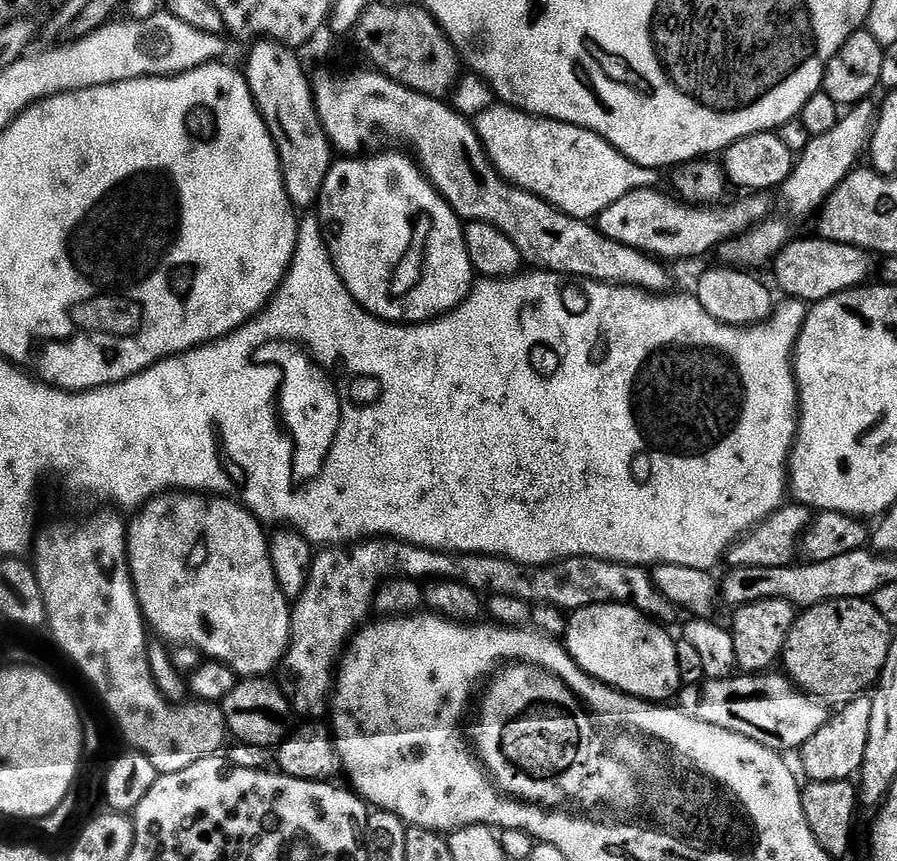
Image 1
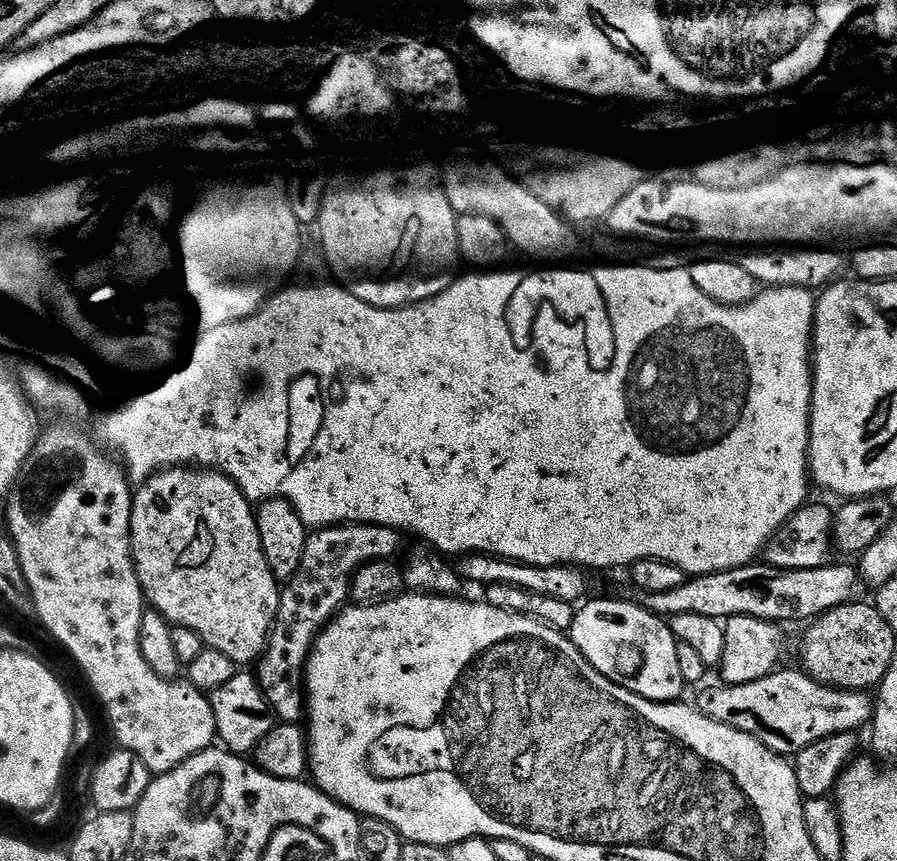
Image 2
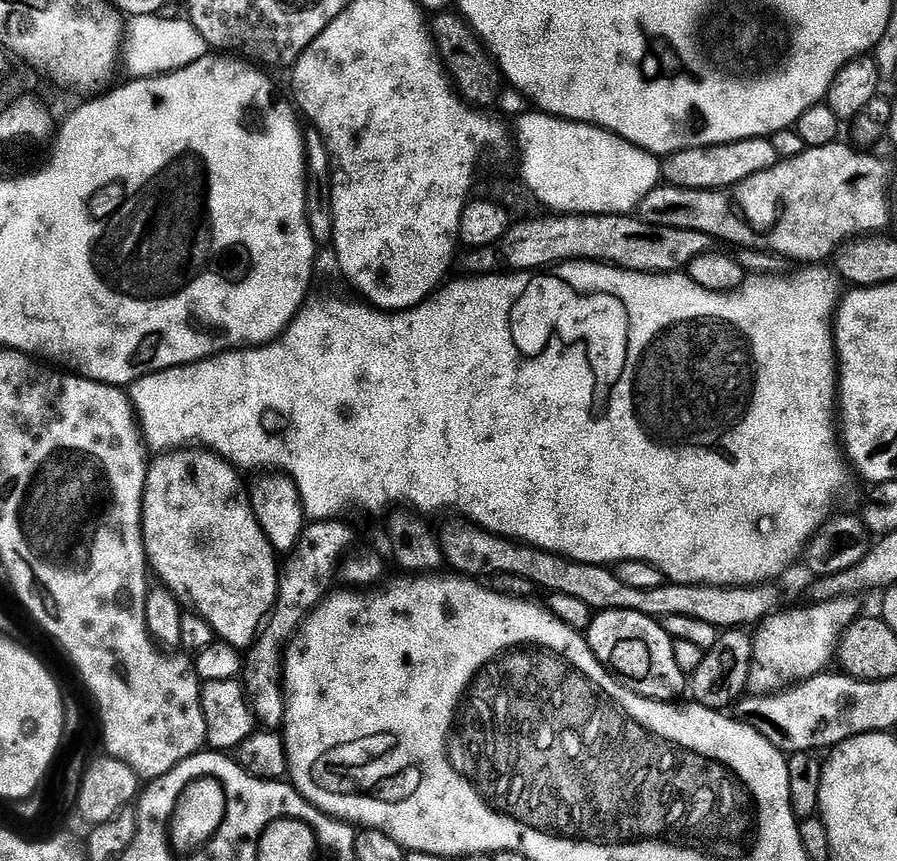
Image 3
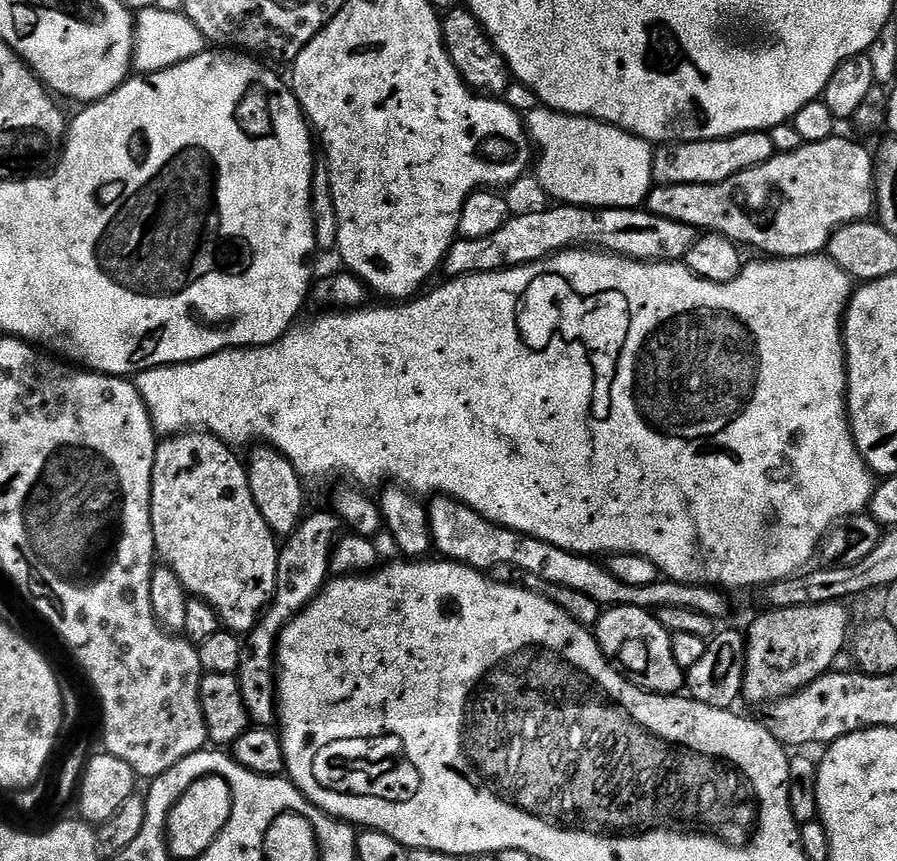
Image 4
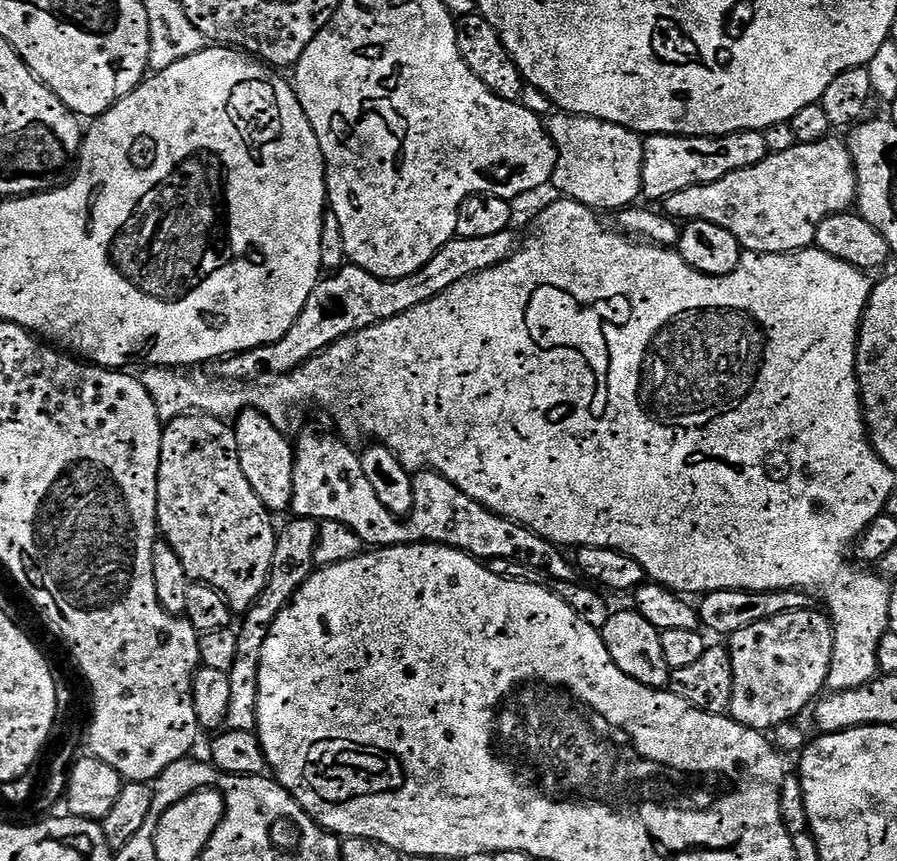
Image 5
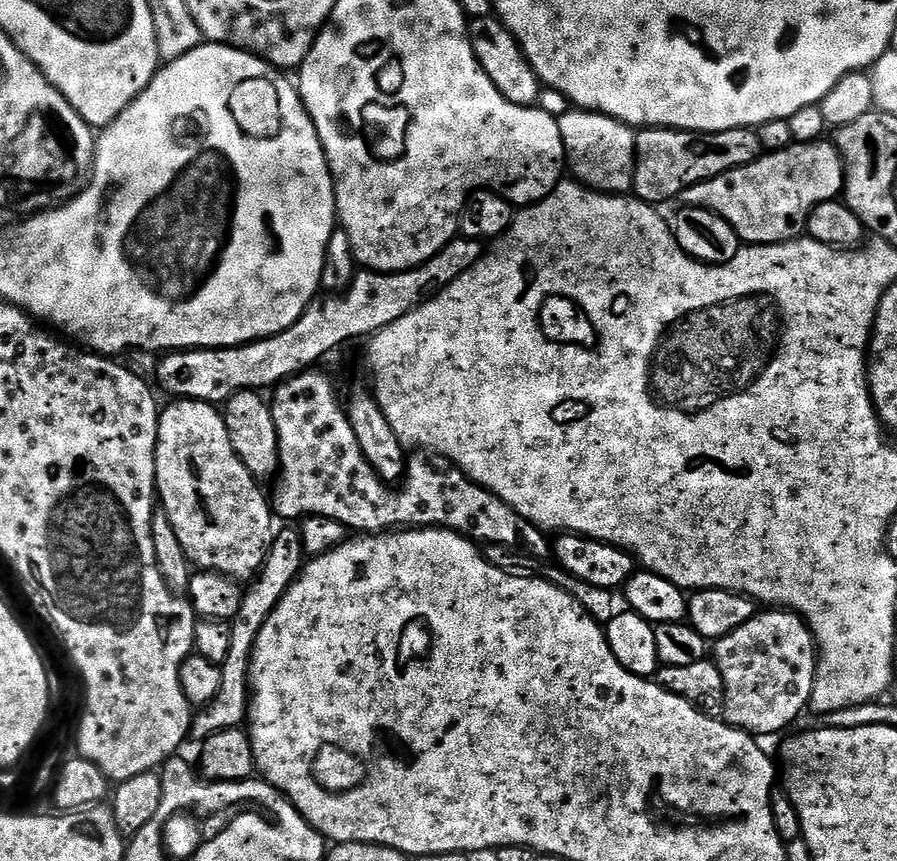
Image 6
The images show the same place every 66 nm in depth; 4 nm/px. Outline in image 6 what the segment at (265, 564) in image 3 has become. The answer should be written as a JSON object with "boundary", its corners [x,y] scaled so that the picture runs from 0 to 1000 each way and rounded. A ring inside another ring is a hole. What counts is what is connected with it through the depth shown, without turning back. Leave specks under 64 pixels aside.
{"boundary":[[[196,462],[193,469],[178,480],[178,494],[174,505],[174,569],[181,593],[187,598],[207,639],[220,661],[240,662],[256,669],[264,676],[284,670],[294,655],[294,642],[303,631],[305,590],[290,573],[291,563],[284,553],[274,546],[256,513],[246,475],[227,465]]]}

